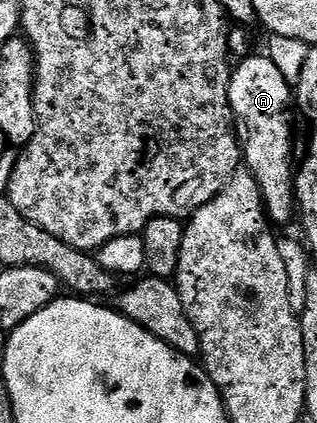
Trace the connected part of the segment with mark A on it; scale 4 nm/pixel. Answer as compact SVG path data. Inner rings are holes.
M254 54L233 68L229 97L234 117L249 127L249 133L243 136L244 167L259 182L270 221L277 226L285 224L295 216L293 124L289 121L289 107L295 104L294 89L268 55Z

